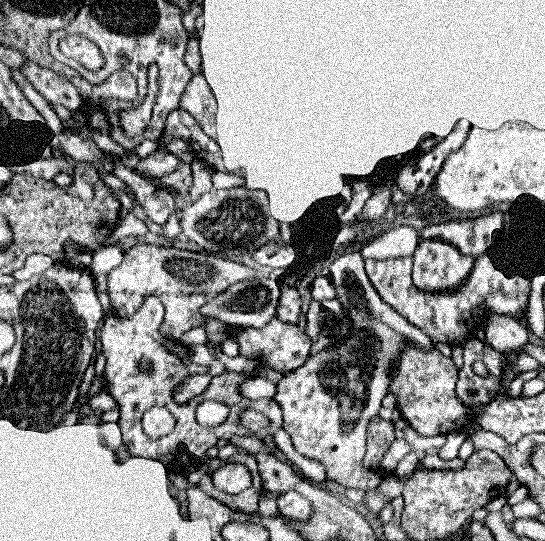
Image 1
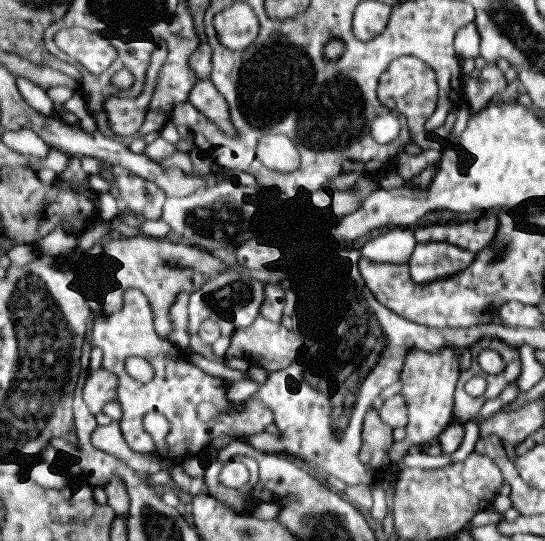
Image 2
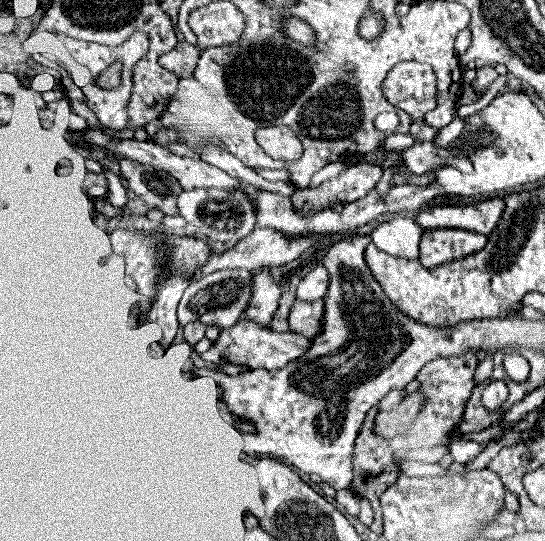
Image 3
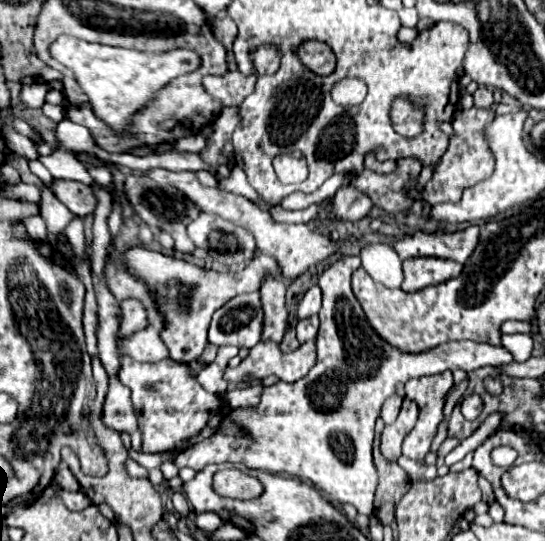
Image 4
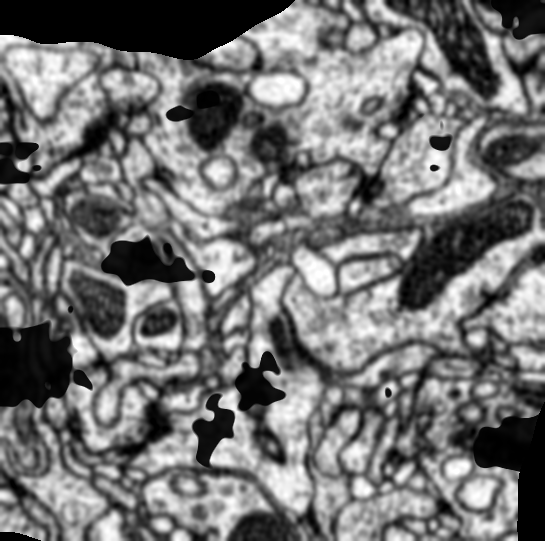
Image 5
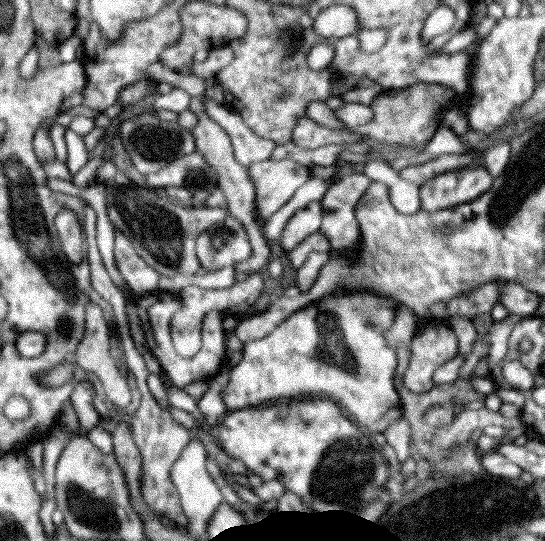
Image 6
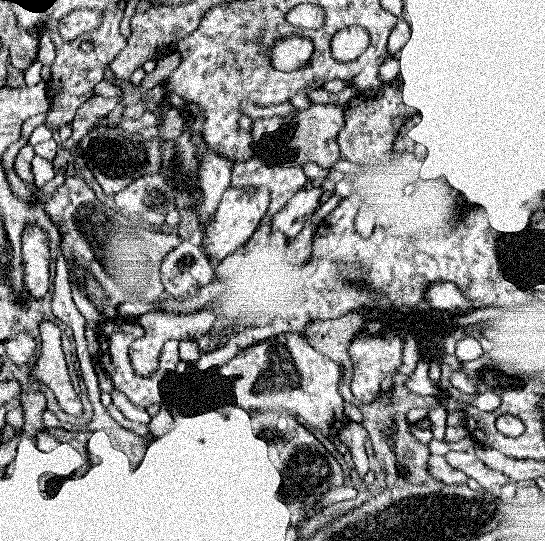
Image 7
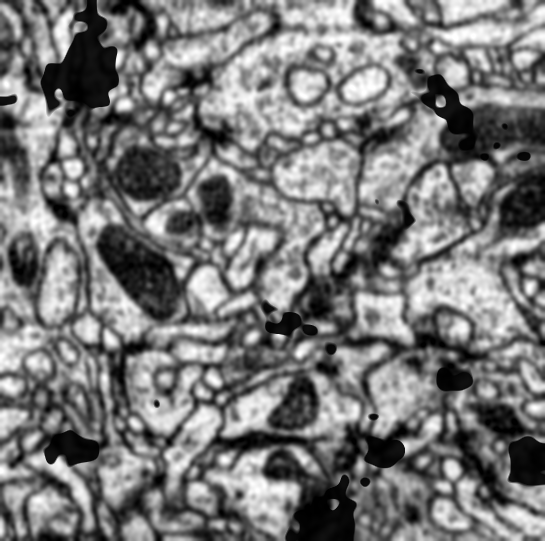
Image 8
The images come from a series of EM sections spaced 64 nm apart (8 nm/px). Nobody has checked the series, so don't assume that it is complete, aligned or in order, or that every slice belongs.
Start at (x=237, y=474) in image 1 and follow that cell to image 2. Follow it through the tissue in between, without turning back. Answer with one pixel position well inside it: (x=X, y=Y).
(x=234, y=474)

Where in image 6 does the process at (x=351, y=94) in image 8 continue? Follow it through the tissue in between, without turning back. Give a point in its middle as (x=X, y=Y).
(x=371, y=41)

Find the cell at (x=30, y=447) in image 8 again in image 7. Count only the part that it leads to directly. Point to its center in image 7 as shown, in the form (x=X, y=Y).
(x=14, y=418)

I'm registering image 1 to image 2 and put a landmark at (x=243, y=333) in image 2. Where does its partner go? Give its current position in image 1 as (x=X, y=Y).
(x=254, y=333)

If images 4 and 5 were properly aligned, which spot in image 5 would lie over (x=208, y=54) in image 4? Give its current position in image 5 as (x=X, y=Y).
(x=108, y=54)

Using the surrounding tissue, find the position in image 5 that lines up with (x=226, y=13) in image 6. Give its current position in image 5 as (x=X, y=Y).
(x=137, y=73)

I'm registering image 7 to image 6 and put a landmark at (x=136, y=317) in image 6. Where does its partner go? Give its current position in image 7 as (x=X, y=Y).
(x=92, y=341)

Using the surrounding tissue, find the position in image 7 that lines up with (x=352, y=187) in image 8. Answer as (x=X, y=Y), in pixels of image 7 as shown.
(x=334, y=144)

